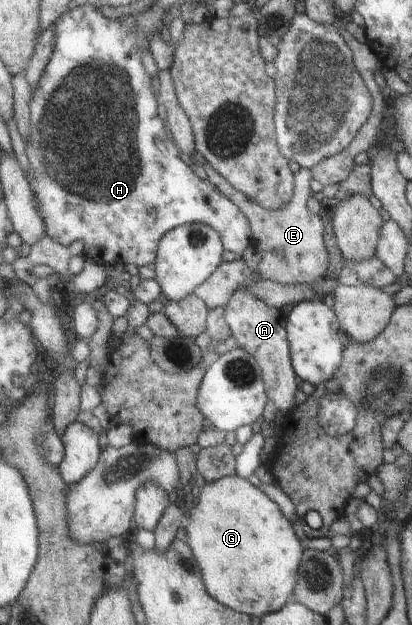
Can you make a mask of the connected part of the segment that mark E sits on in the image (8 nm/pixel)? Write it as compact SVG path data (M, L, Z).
M208 162L203 165L208 175L207 180L213 183L220 192L233 201L249 220L252 226L252 243L254 248L266 253L260 262L259 275L263 280L272 280L279 284L302 284L310 286L316 279L320 279L328 267L328 253L322 239L322 221L319 215L312 215L306 209L306 201L312 197L310 181L312 172L308 168L296 168L296 192L293 199L281 210L269 210L260 203L247 198L240 190L236 189L226 178L217 172Z

